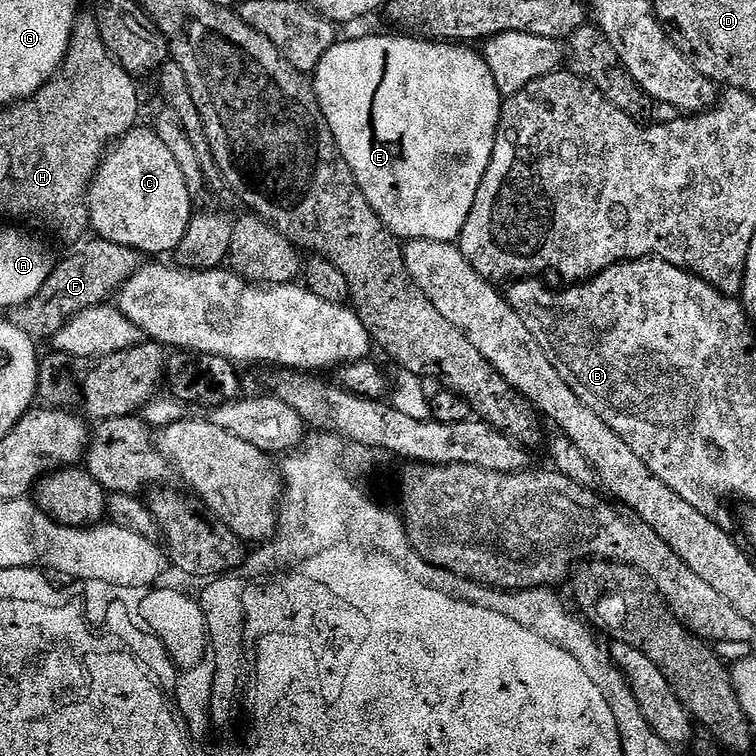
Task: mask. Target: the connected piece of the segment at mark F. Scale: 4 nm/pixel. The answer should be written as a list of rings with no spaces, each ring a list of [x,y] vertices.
[[[96,238],[93,241],[88,252],[80,252],[77,256],[62,261],[61,264],[59,261],[53,267],[50,278],[46,278],[46,286],[42,286],[38,294],[34,294],[30,302],[19,304],[17,308],[7,313],[7,320],[18,326],[22,334],[37,342],[51,341],[71,316],[105,303],[109,299],[108,295],[111,292],[113,295],[136,273],[136,269],[141,267],[141,257],[132,249],[123,248],[122,245],[109,240]]]

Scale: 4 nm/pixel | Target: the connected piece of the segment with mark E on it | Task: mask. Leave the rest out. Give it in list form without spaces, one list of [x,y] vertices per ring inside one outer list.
[[[364,36],[361,40],[344,40],[332,44],[326,54],[322,54],[322,62],[318,62],[314,73],[314,91],[316,101],[330,126],[340,147],[340,155],[350,166],[356,184],[362,190],[370,206],[378,214],[385,228],[401,241],[433,240],[443,244],[453,243],[466,226],[466,218],[470,218],[470,210],[474,206],[474,198],[478,198],[478,186],[482,186],[482,178],[490,166],[490,158],[494,154],[496,131],[500,125],[500,109],[502,97],[494,82],[494,74],[484,61],[483,55],[476,52],[475,47],[461,46],[456,42],[431,42],[415,40],[412,36]]]

